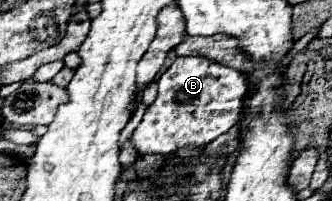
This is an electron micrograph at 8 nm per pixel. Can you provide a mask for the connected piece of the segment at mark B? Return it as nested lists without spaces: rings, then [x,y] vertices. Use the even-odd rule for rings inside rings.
[[[184,56],[176,58],[176,62],[162,74],[158,80],[158,98],[152,106],[146,108],[146,114],[138,128],[134,130],[134,144],[140,154],[170,154],[178,148],[186,146],[206,146],[220,134],[226,134],[238,120],[242,112],[242,98],[246,96],[246,76],[228,66],[218,66],[208,58]]]

